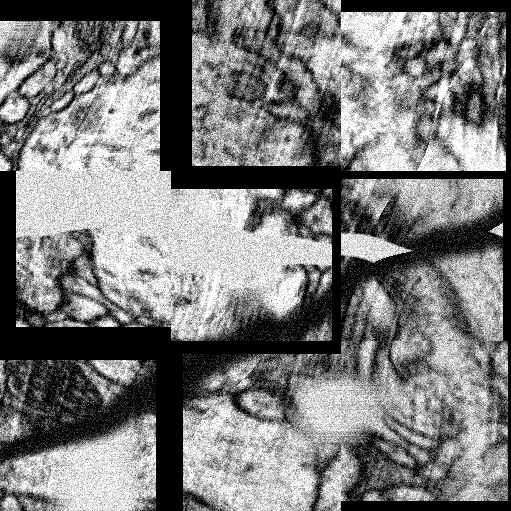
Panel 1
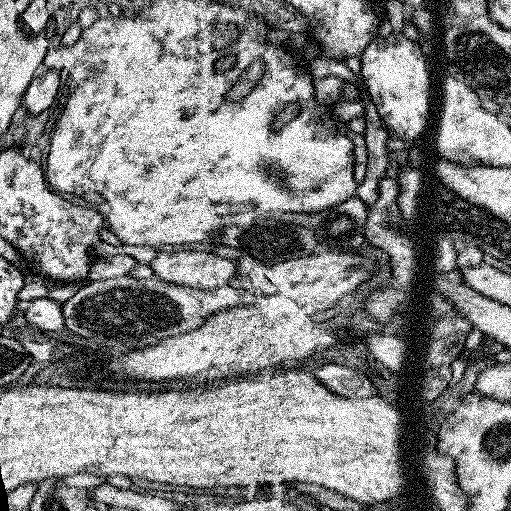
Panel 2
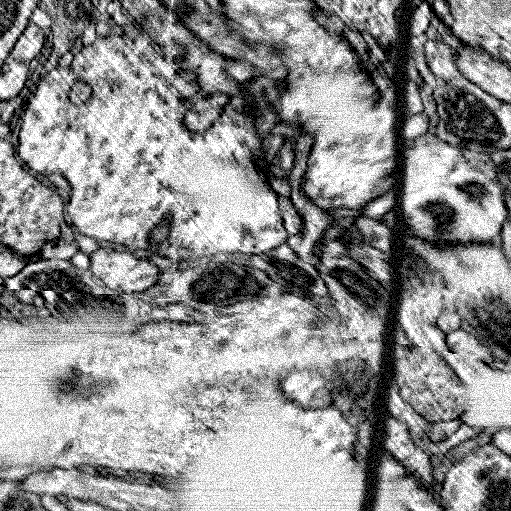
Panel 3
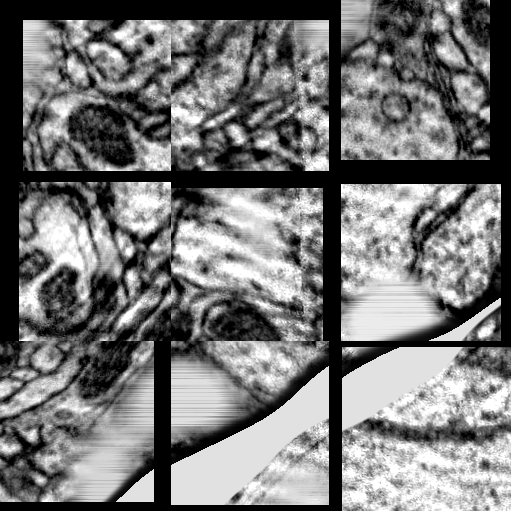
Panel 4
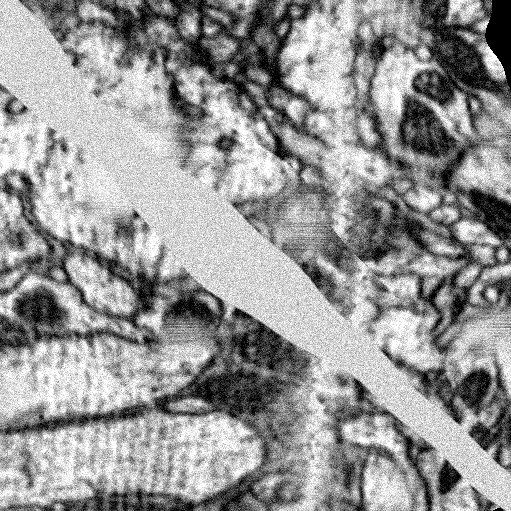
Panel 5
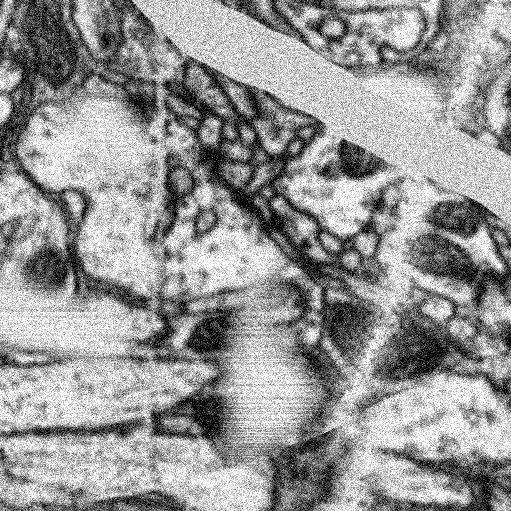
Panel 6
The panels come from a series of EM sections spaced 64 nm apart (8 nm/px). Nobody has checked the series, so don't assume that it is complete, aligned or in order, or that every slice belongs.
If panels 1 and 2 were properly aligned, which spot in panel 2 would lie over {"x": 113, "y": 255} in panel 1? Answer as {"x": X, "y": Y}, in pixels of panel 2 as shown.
{"x": 122, "y": 206}

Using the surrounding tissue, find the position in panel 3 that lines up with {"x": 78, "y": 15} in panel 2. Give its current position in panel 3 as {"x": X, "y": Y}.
{"x": 70, "y": 38}

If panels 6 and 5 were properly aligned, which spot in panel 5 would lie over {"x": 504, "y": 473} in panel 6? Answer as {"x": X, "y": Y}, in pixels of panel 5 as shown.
{"x": 443, "y": 388}

